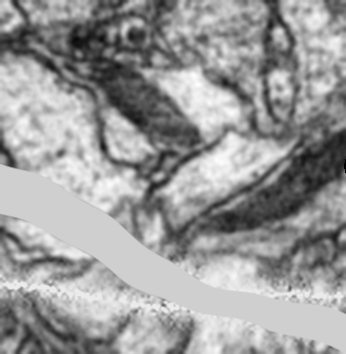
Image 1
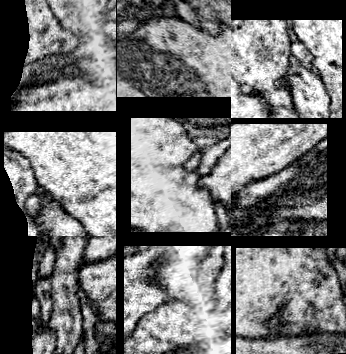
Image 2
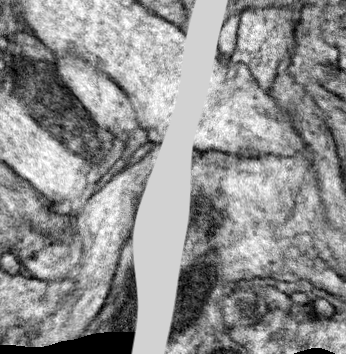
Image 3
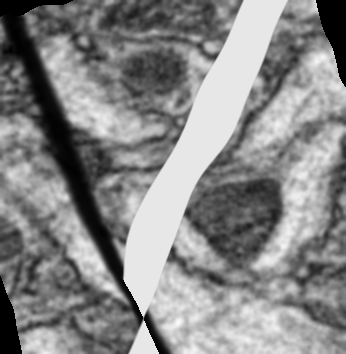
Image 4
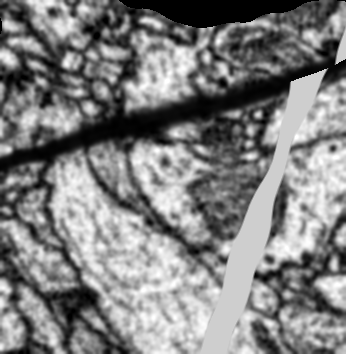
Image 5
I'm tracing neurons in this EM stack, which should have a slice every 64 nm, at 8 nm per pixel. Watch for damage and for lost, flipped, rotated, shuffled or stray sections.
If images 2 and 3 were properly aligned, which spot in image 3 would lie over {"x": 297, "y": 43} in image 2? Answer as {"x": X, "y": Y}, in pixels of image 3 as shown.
{"x": 0, "y": 259}

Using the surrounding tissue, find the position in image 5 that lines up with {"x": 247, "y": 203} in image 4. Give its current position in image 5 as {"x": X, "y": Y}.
{"x": 242, "y": 197}

